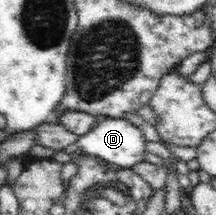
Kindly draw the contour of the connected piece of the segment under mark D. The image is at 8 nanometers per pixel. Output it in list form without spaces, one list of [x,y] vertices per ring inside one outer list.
[[[100,118],[93,130],[79,136],[78,150],[97,155],[120,169],[131,169],[137,163],[146,162],[146,138],[142,128],[130,120]]]

